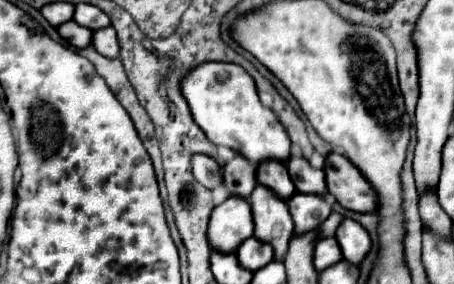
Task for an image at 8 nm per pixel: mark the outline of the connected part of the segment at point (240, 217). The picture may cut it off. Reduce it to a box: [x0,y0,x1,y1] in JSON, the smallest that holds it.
[208,195,254,253]

